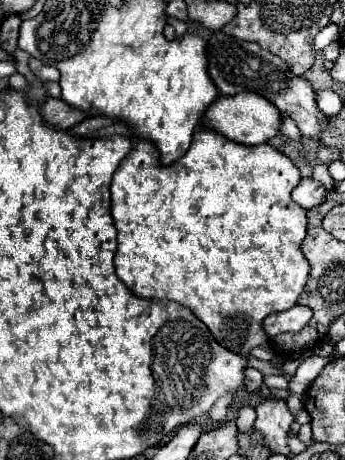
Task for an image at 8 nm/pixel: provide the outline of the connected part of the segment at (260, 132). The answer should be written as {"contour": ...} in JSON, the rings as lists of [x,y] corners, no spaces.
{"contour":[[[239,92],[239,96],[219,96],[203,114],[201,126],[213,128],[217,134],[225,136],[227,140],[255,146],[271,140],[279,132],[279,118],[281,112],[263,96],[255,92]]]}

